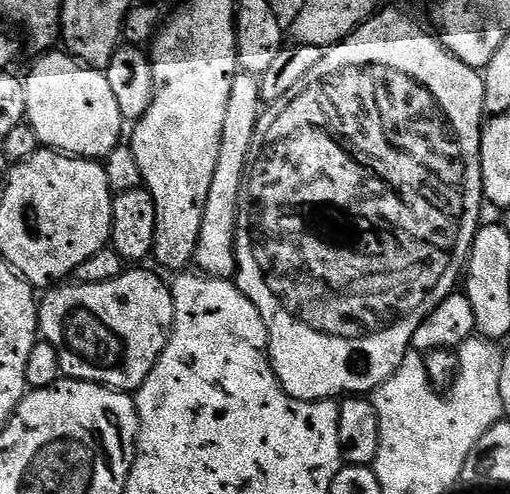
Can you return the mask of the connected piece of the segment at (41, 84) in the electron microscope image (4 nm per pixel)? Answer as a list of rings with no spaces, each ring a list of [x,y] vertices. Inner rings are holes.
[[[54,49],[49,53],[39,54],[38,64],[31,69],[30,76],[25,76],[26,118],[30,128],[36,133],[43,148],[61,151],[63,155],[77,155],[79,159],[105,160],[124,139],[124,120],[120,105],[116,105],[116,97],[112,94],[112,85],[108,85],[101,70],[87,67],[73,55],[59,51]]]

